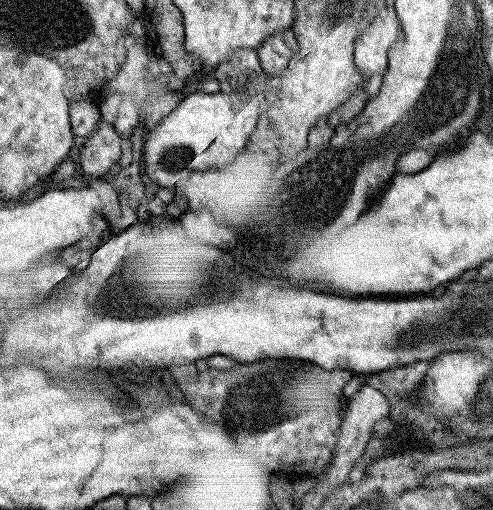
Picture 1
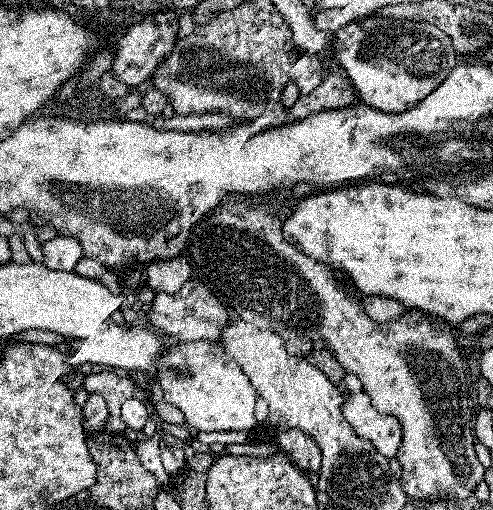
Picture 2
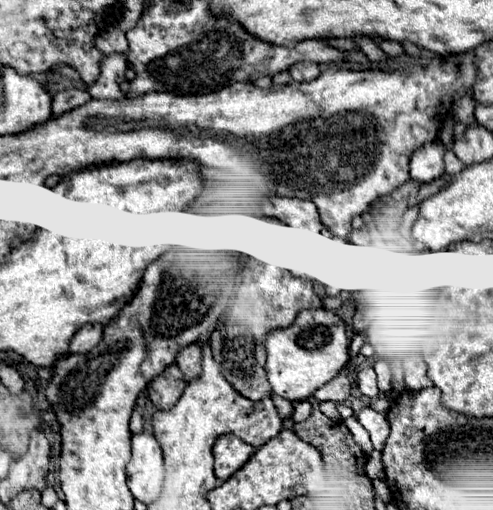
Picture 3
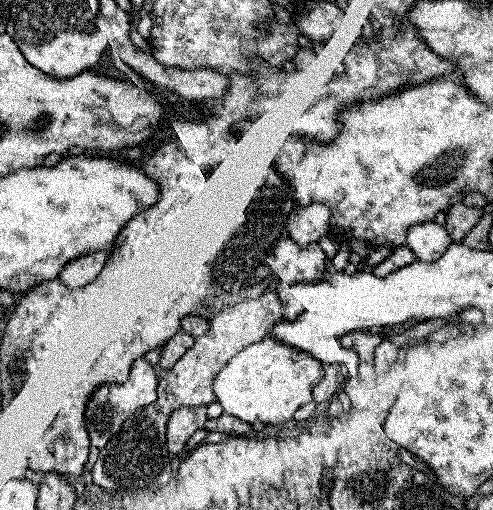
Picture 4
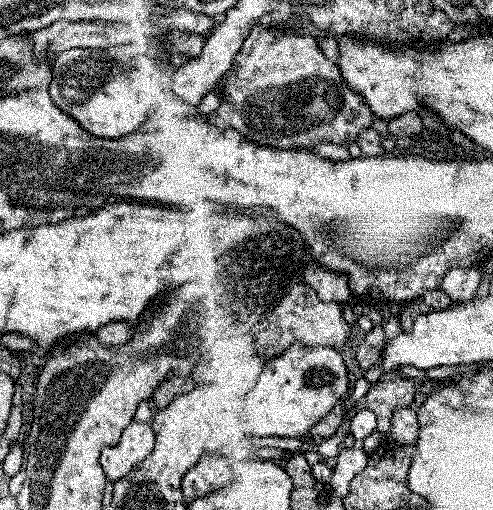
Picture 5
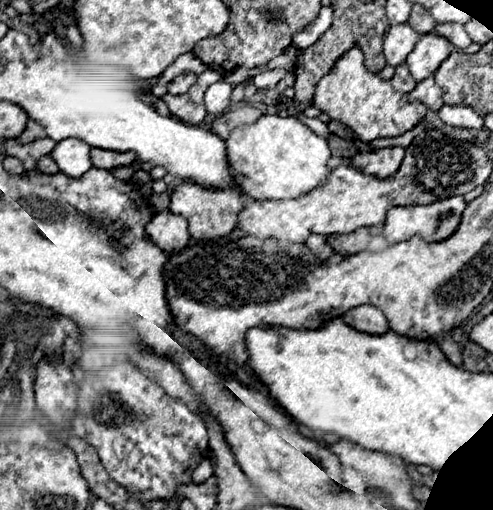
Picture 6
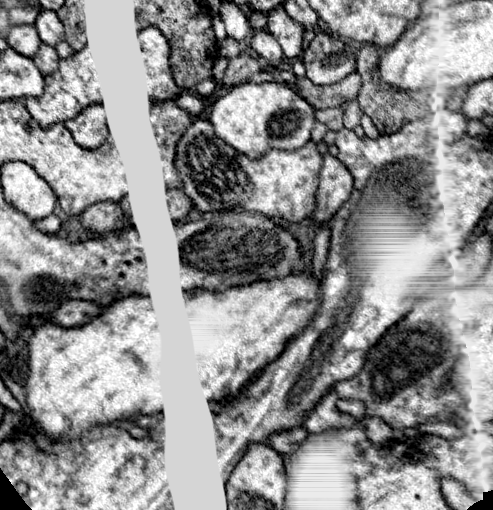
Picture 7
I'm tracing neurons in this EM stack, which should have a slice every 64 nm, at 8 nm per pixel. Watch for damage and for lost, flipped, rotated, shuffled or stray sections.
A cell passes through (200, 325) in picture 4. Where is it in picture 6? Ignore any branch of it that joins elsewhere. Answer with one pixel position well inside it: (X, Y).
(319, 243)

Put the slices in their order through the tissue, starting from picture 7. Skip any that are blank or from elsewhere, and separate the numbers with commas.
7, 3, 1, 5, 2, 6, 4

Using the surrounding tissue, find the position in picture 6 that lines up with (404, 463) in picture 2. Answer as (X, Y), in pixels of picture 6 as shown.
(474, 200)

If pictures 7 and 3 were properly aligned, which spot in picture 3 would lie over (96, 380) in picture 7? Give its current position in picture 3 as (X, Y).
(35, 295)

